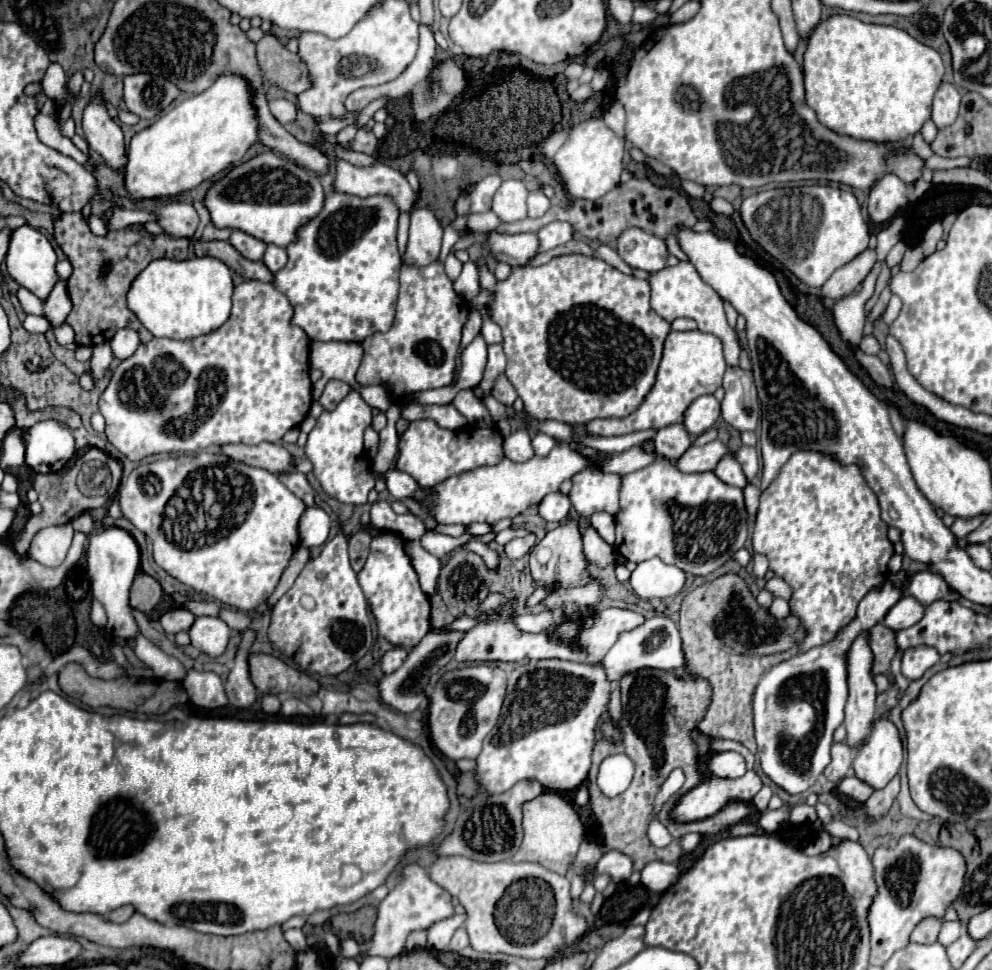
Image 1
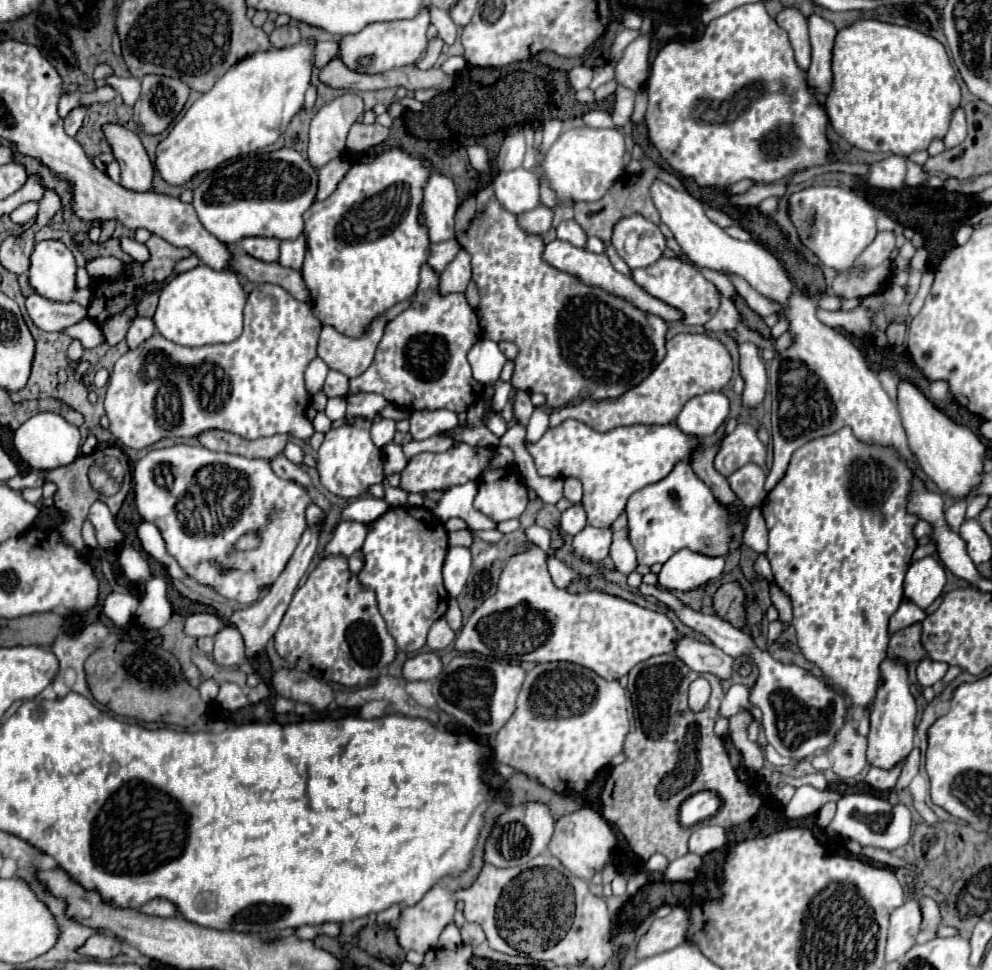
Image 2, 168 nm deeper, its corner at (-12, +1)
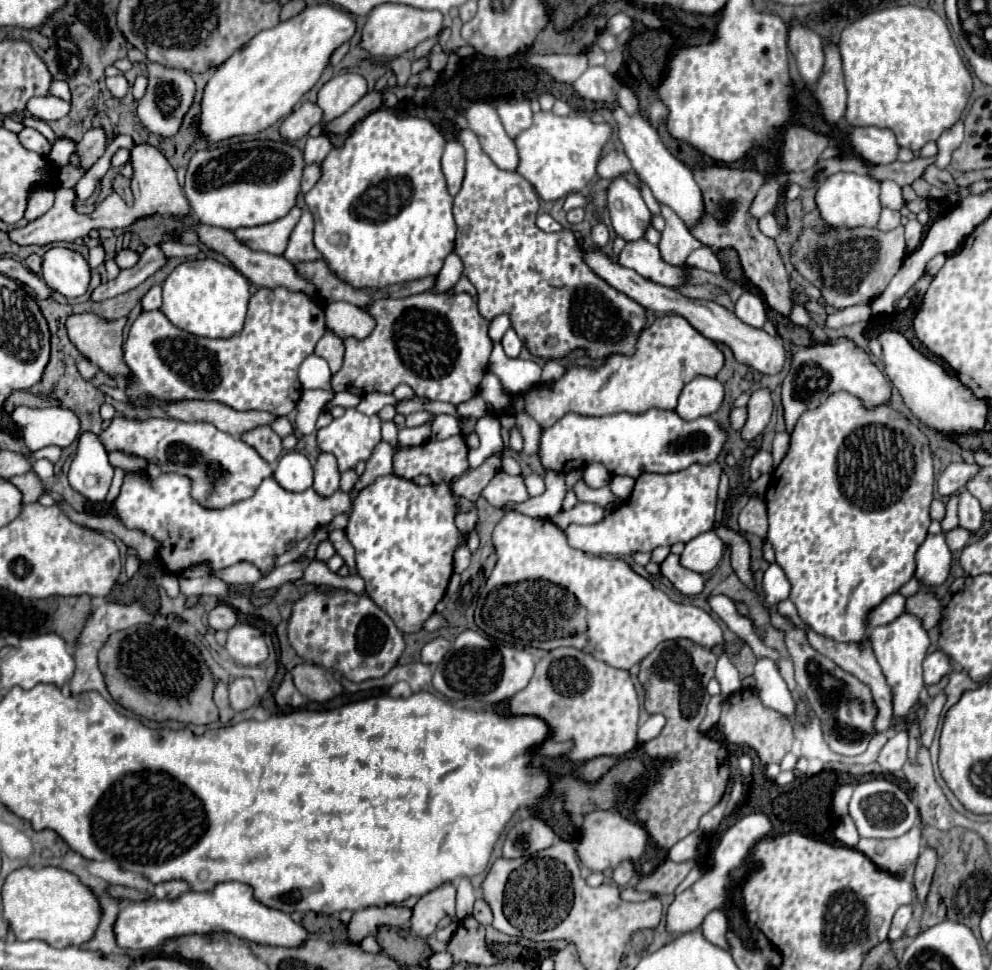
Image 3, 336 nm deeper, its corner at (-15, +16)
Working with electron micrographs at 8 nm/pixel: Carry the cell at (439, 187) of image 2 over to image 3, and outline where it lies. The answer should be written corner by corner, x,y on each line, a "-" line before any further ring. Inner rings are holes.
459,140
447,142
441,164
443,164
445,178
447,178
449,194
455,196
461,190
461,182
463,182
463,176
465,176
465,148

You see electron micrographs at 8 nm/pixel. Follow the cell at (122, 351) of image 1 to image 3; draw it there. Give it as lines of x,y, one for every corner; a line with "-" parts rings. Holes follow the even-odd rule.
153,284
149,292
143,296
143,310
157,310
161,308
161,284

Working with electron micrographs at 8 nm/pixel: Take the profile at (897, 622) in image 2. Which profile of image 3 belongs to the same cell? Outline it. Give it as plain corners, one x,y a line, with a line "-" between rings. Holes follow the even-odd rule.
891,594
891,596
887,596
877,608
873,608
873,610
867,614
867,626
869,626
869,628
875,628
875,626
889,624
889,622
895,620
903,610
905,610
905,596
901,596
901,594

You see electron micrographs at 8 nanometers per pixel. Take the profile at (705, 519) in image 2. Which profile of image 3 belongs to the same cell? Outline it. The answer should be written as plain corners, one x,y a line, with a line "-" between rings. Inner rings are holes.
717,462
707,466
693,464
675,474
643,474
635,480
631,496
603,522
591,526
569,524
565,536
573,548
595,556
631,556
635,552
651,552
657,546
689,542
713,526
719,478
721,466

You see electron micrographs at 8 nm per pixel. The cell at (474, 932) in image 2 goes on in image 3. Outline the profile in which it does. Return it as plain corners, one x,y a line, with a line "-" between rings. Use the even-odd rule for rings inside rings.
479,898
479,900
475,902
473,918
475,918
475,920
479,920
481,924
485,924
485,926
493,922
493,914
491,914
491,908
489,908
489,904
487,904
483,898

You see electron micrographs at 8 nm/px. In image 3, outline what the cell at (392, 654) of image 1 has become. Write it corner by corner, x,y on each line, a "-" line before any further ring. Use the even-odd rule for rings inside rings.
435,638
431,642
427,642
421,650
421,662
425,664
439,664
439,660
443,660
443,656
447,654
447,648
451,644
445,638

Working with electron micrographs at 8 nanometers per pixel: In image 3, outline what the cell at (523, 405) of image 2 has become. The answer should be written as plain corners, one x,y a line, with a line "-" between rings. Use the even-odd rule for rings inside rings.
517,414
517,428
523,436
523,452
531,456
539,456
539,436
541,436
541,426
527,414

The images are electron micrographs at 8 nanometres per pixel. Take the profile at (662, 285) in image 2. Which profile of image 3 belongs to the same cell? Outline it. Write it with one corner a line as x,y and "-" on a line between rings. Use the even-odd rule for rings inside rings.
643,238
635,240
635,242
627,242
623,246
623,250
619,252
617,264
631,268
631,270
639,272
639,276
643,276
655,284
663,284
663,286
681,286
687,276
687,272
683,268
663,262
659,256
659,248
649,244

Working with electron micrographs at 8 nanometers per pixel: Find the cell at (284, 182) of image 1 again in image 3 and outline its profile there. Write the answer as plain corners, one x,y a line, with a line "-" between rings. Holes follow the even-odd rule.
235,142
195,152
187,166
183,190
201,224
225,230
259,226
283,218
295,206
303,168
303,152
287,142

